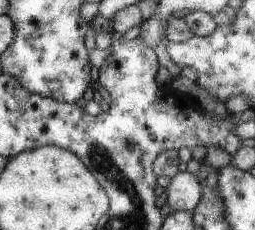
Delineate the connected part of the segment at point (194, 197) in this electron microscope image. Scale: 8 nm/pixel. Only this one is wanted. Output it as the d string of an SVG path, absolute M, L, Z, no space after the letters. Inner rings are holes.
M179 172L171 178L167 191L166 203L173 211L192 212L201 201L201 183L197 175L191 172Z

